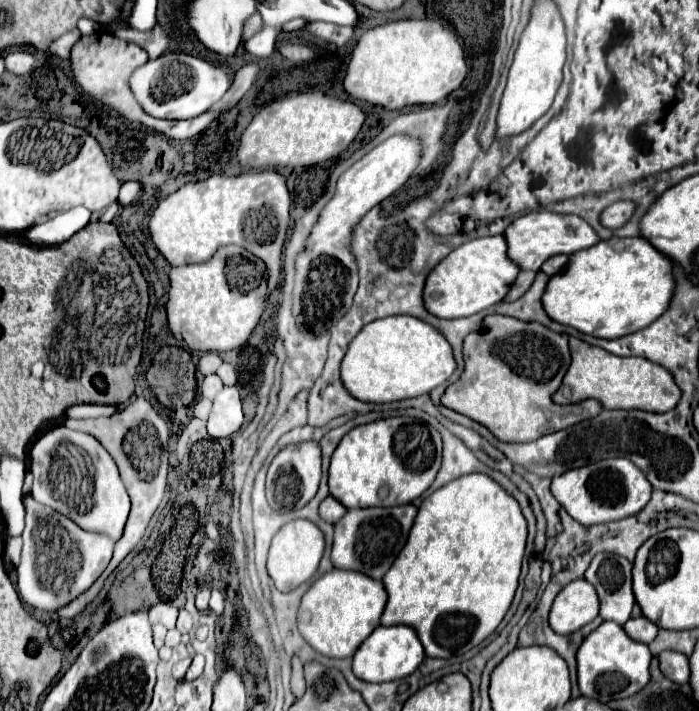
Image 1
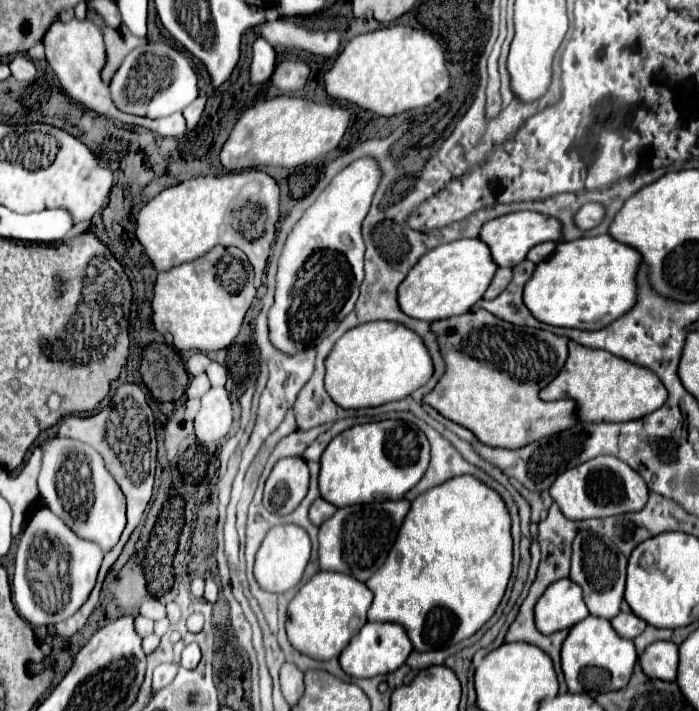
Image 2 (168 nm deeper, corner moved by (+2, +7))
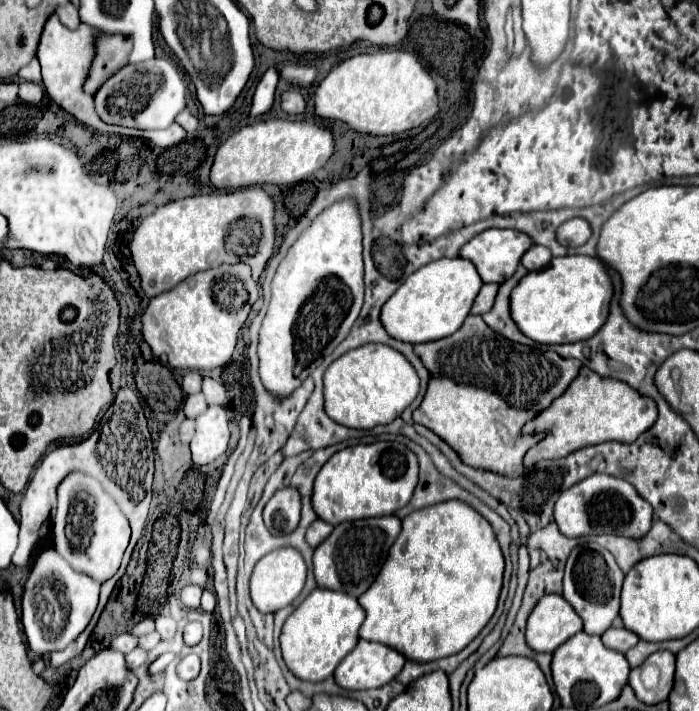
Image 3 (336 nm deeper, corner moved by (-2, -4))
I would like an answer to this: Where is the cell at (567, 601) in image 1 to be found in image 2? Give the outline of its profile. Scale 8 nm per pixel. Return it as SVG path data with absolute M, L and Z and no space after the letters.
M568 578L550 584L534 606L534 624L542 634L572 628L586 616L588 608L582 600L582 592L578 584L572 584Z

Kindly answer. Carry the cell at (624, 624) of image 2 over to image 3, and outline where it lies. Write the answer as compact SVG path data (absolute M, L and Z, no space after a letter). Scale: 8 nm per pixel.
M608 629L606 633L602 633L602 641L604 643L608 643L608 647L610 649L614 649L614 651L620 651L620 653L626 653L628 649L632 649L638 641L640 641L640 637L638 635L634 635L632 631L628 631L628 629Z

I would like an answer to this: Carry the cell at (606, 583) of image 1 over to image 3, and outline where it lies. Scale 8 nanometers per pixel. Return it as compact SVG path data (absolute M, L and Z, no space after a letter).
M578 545L572 549L568 561L566 561L566 575L564 575L564 599L576 609L576 613L584 621L584 631L602 635L606 629L610 629L612 621L620 613L620 591L622 591L624 573L620 571L616 559L612 559L612 553L604 547L590 547L590 545Z

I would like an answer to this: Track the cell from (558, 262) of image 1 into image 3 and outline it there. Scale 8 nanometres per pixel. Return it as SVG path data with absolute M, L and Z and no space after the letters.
M534 245L532 249L528 249L522 257L522 265L528 269L528 271L540 271L544 269L552 259L552 253L550 249L542 247L542 245Z

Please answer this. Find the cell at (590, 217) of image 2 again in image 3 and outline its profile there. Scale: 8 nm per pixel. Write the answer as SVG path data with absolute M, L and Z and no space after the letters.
M570 219L558 227L558 241L566 247L580 247L592 235L592 227L586 219Z

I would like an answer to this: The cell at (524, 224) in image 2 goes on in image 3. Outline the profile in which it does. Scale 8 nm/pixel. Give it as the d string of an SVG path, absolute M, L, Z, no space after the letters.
M486 229L460 249L460 257L470 259L476 265L484 283L504 283L506 279L510 279L516 273L516 267L520 265L524 251L528 251L532 245L534 245L532 239L528 239L528 235L524 235L522 231L516 231L516 229Z

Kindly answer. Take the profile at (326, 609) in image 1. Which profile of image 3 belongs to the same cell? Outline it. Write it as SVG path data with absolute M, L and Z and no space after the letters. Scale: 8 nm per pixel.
M314 589L286 619L280 635L282 657L288 669L304 681L324 681L334 673L338 663L356 647L360 627L366 619L366 611L358 599L332 589Z

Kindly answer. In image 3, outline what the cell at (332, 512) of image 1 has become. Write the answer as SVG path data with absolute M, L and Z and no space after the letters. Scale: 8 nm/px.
M316 519L314 523L312 523L312 527L308 527L308 531L306 531L306 541L312 545L312 547L318 547L318 543L322 543L330 533L332 533L332 525L330 523L326 523L326 521L322 521L322 519Z

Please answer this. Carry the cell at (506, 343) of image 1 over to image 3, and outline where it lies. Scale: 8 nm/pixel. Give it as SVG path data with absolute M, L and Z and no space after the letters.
M468 315L462 327L450 337L416 345L416 355L420 355L422 363L432 373L432 379L422 405L412 415L414 421L426 425L446 443L450 443L450 447L460 453L466 465L482 467L508 477L518 477L524 473L522 459L526 451L542 439L540 433L522 435L524 423L536 417L542 409L548 407L548 403L554 401L554 391L566 391L566 387L578 375L578 369L582 365L576 359L562 359L554 351L542 353L520 343L508 341L496 331L492 331L480 315Z

